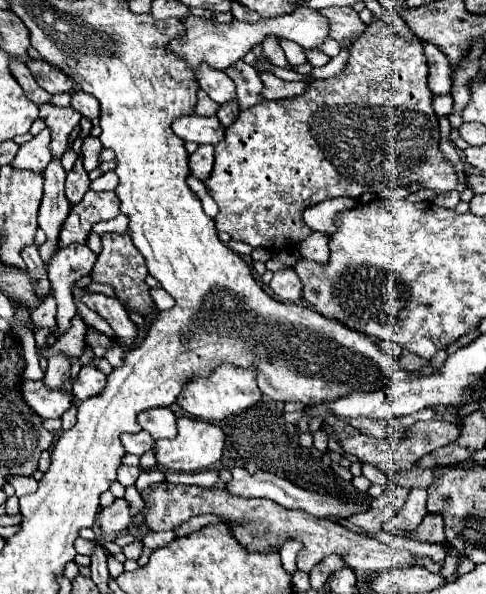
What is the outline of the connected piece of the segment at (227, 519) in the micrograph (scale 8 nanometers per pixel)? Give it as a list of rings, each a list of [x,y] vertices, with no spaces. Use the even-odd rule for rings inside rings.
[[[168,481],[156,483],[148,487],[142,493],[144,499],[144,525],[150,531],[168,531],[176,529],[180,523],[184,523],[188,517],[202,515],[202,513],[214,513],[222,517],[222,523],[230,529],[232,537],[250,553],[270,553],[280,551],[282,545],[288,539],[294,539],[302,543],[302,551],[296,557],[296,565],[300,571],[308,573],[314,565],[318,565],[328,555],[340,555],[348,567],[354,571],[386,571],[390,567],[408,567],[418,561],[426,561],[428,557],[416,557],[410,555],[410,551],[400,551],[390,545],[378,543],[370,537],[352,533],[344,529],[342,525],[330,521],[330,519],[318,519],[314,515],[308,515],[306,511],[296,509],[282,509],[274,501],[266,499],[244,499],[236,497],[226,491],[226,483],[218,481],[214,487],[188,487],[188,485],[172,485]]]

